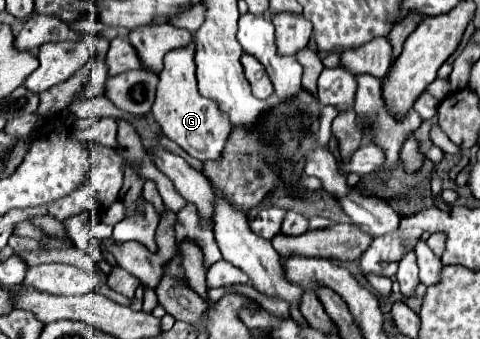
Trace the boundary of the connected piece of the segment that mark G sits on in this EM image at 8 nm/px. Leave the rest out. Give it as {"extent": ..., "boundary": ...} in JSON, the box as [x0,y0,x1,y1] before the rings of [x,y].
{"extent":[152,39,230,161],"boundary":[[[194,39],[186,47],[178,47],[166,53],[164,57],[164,69],[160,71],[160,83],[158,83],[158,97],[152,107],[152,115],[156,117],[156,123],[162,127],[164,135],[172,141],[176,141],[188,155],[192,155],[198,161],[204,159],[218,159],[222,153],[224,141],[230,133],[230,121],[220,113],[218,105],[214,101],[202,97],[198,93],[198,81],[196,81],[196,65],[194,65]]]}

